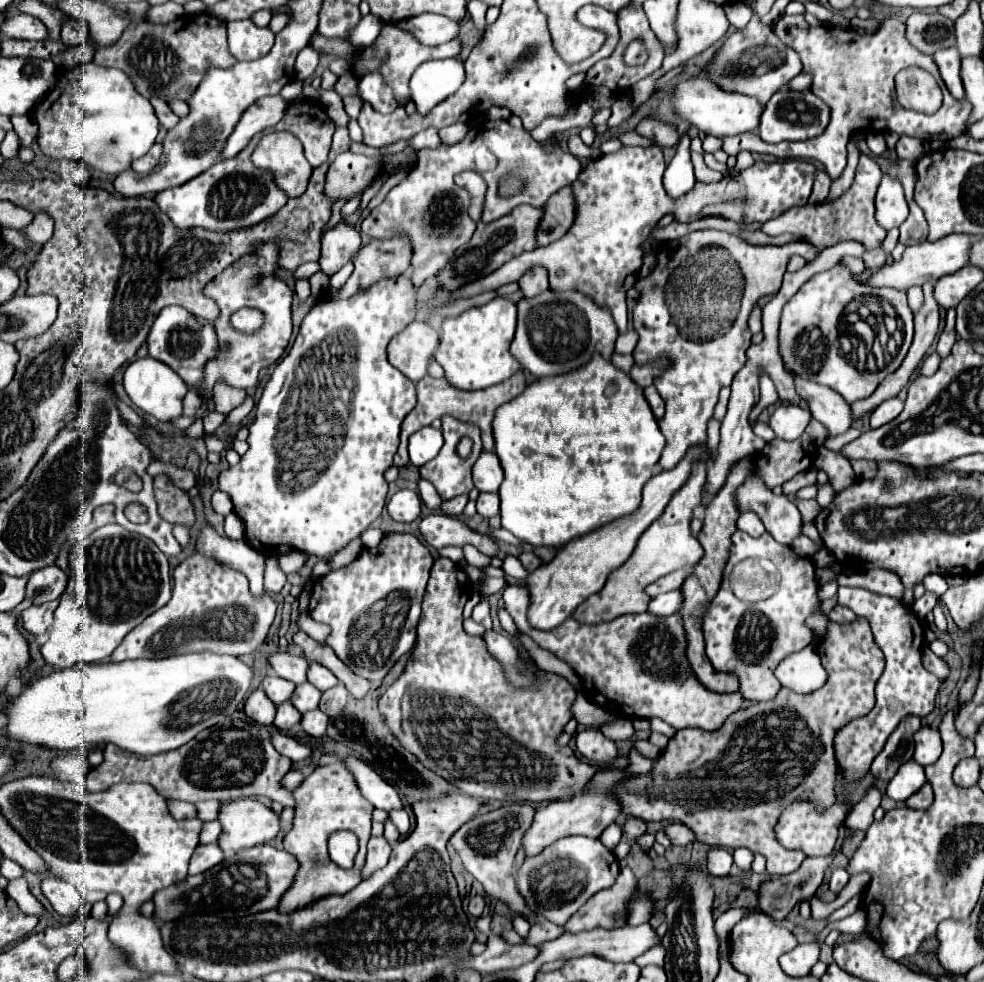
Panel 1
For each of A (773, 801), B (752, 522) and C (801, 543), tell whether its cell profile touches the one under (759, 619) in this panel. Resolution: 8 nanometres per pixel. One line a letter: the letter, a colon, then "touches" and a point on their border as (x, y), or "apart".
A: touches (775, 695)
B: touches (749, 534)
C: touches (799, 554)

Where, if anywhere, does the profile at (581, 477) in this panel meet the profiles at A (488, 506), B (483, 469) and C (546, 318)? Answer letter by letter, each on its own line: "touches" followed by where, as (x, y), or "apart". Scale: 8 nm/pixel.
A: touches (500, 502)
B: touches (501, 468)
C: touches (578, 366)

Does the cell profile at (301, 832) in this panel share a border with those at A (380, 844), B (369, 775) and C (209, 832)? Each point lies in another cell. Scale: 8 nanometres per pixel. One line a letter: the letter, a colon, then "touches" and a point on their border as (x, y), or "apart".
A: touches (364, 859)
B: touches (357, 784)
C: apart

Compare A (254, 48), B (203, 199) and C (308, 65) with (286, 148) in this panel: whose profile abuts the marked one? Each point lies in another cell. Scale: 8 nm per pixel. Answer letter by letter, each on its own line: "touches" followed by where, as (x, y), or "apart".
A: apart
B: touches (268, 169)
C: apart

